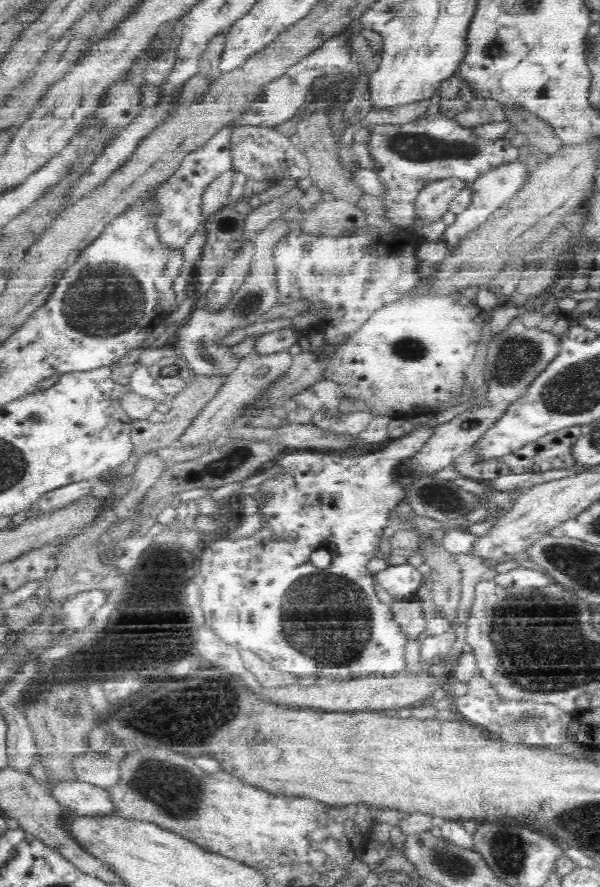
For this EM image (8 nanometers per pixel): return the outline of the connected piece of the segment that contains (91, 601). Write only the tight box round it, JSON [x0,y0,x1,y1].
[56,591,106,630]

